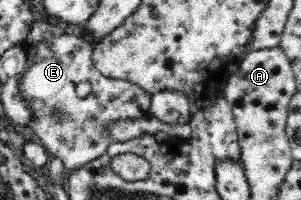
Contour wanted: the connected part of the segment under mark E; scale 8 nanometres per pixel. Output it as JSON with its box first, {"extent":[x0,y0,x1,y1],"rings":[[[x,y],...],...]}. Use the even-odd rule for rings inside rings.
{"extent":[17,19,152,168],"rings":[[[32,19],[26,37],[20,40],[27,66],[20,74],[17,89],[31,111],[30,129],[40,139],[46,151],[63,161],[66,168],[77,168],[89,161],[99,158],[114,144],[114,136],[110,136],[110,127],[118,121],[136,121],[136,119],[152,118],[152,95],[132,80],[114,79],[104,76],[94,67],[93,46],[82,36],[70,35],[64,26],[44,23],[44,19]]]}

